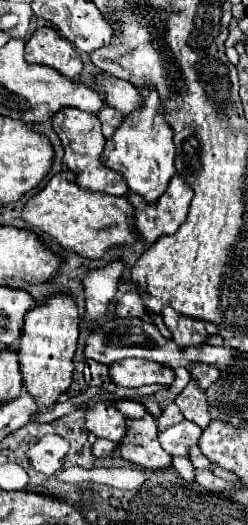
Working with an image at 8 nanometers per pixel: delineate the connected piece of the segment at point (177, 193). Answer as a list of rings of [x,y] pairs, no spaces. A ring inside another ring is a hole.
[[[180,173],[174,175],[164,195],[154,203],[146,203],[140,195],[128,195],[136,207],[136,229],[140,237],[146,243],[154,243],[158,237],[174,233],[186,221],[192,195],[194,191],[184,183]]]

